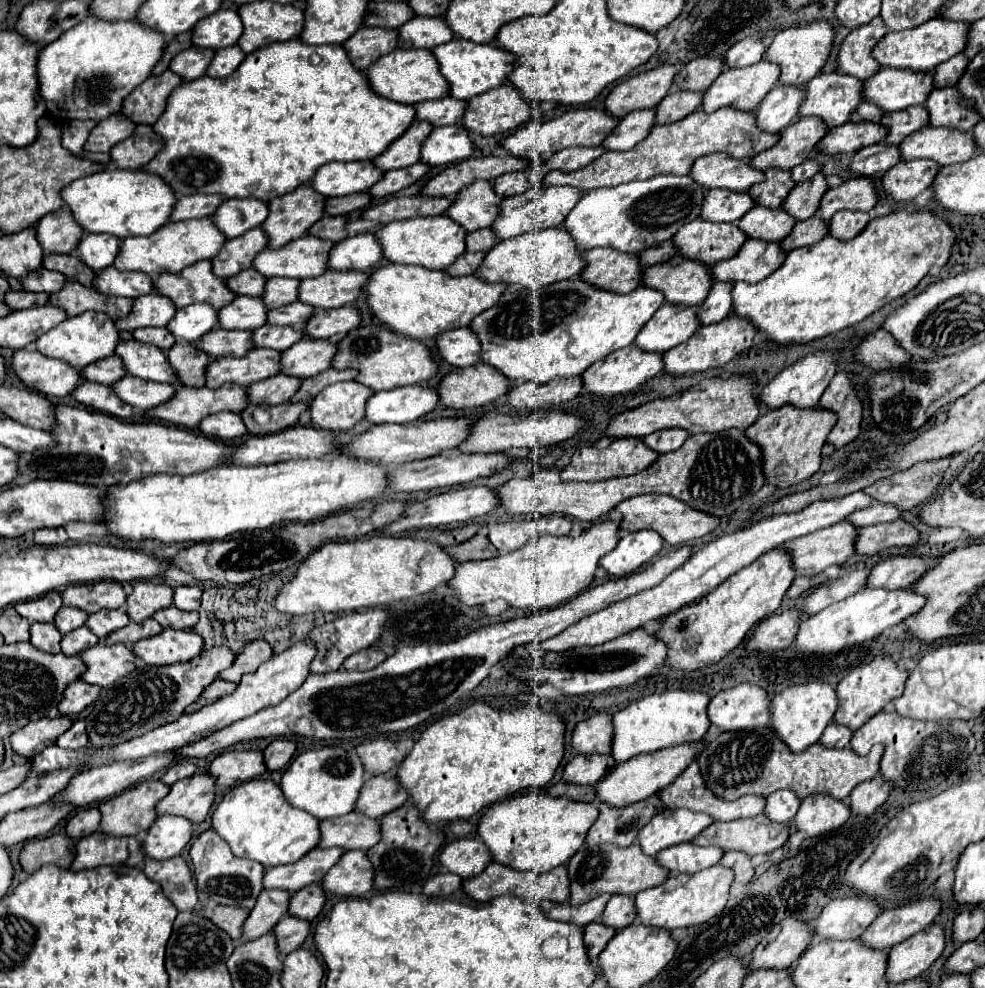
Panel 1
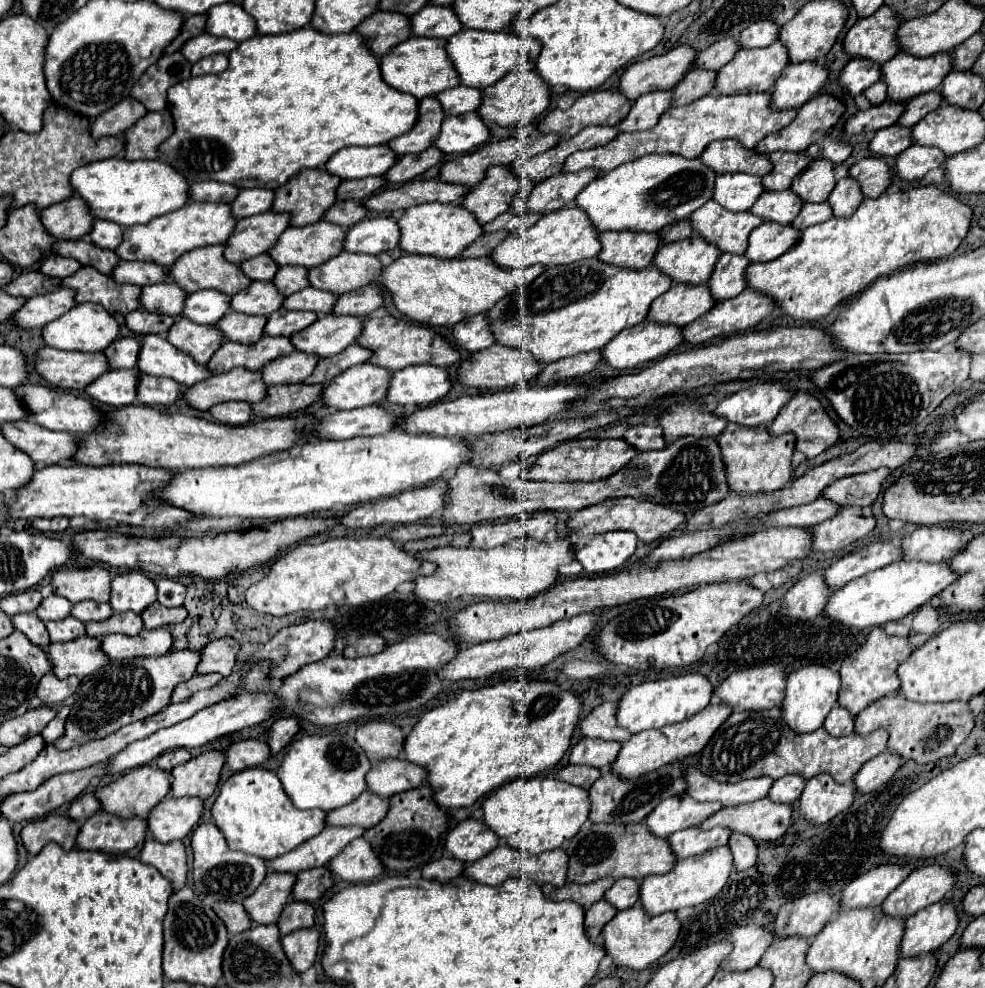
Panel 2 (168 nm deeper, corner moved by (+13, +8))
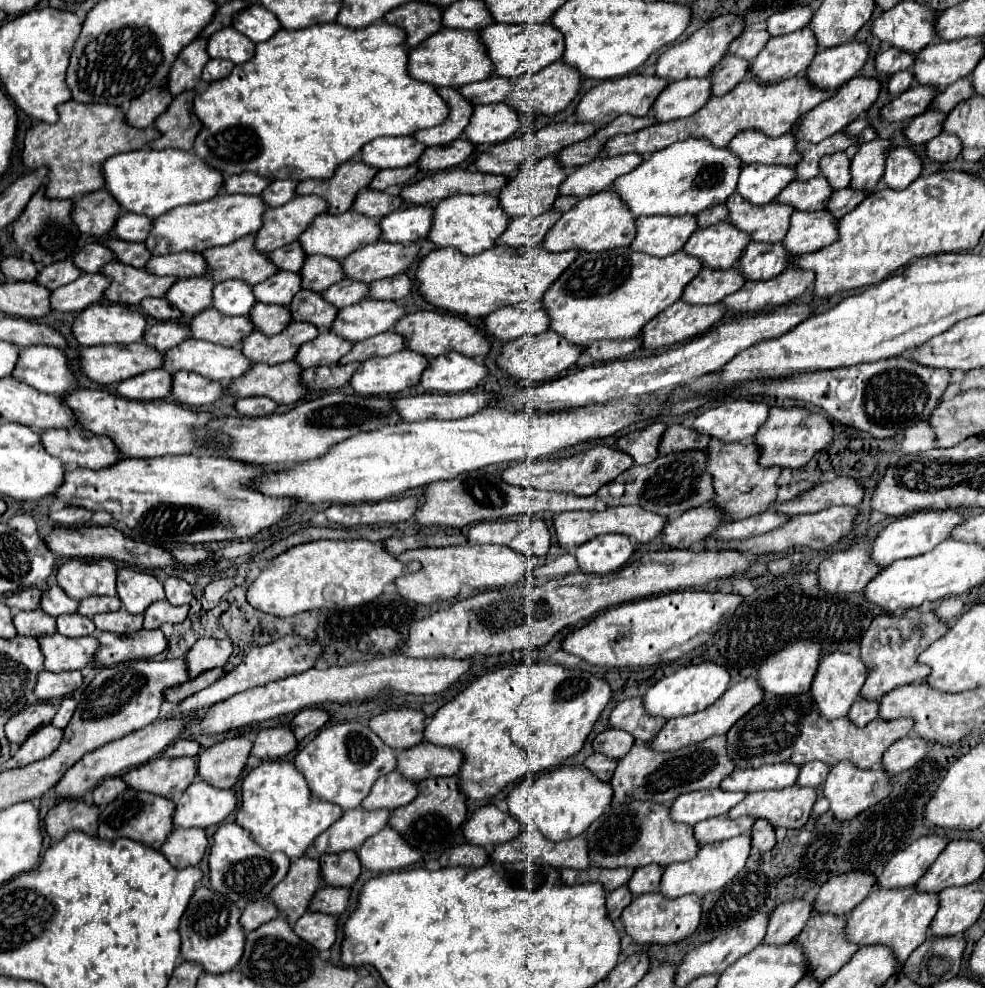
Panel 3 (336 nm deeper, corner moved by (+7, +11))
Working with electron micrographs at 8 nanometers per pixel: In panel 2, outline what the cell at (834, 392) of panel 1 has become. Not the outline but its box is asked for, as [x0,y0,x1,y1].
[768,391,840,457]

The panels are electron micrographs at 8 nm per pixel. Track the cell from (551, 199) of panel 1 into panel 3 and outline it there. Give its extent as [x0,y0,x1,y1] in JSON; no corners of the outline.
[560,154,644,198]

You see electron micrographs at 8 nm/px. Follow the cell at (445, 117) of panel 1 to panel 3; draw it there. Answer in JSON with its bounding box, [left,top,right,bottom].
[460,76,512,104]

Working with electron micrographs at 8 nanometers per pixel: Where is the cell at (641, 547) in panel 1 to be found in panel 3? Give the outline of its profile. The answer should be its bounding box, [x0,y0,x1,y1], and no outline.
[576,534,634,574]

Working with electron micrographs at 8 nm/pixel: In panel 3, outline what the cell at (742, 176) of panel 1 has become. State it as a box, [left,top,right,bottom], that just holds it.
[728,130,802,166]

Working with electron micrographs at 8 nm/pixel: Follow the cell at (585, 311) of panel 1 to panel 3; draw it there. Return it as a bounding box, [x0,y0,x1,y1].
[544,248,702,346]

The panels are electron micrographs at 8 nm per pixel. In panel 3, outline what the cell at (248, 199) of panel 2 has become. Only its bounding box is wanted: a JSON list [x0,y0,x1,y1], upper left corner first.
[260,180,298,208]

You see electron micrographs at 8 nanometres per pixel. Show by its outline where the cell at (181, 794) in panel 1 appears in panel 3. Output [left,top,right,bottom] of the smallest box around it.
[198,736,252,788]

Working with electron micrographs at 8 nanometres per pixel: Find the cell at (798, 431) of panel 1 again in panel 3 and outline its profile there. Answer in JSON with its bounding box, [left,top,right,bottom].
[706,440,780,522]

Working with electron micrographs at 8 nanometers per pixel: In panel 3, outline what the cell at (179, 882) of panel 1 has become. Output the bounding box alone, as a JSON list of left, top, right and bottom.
[162,828,208,868]

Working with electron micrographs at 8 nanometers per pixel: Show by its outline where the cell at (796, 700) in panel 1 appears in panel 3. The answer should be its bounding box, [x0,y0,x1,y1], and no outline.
[812,652,868,720]

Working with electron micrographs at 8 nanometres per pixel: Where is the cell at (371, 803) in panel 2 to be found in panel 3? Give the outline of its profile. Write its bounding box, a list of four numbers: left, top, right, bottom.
[362,770,418,810]

